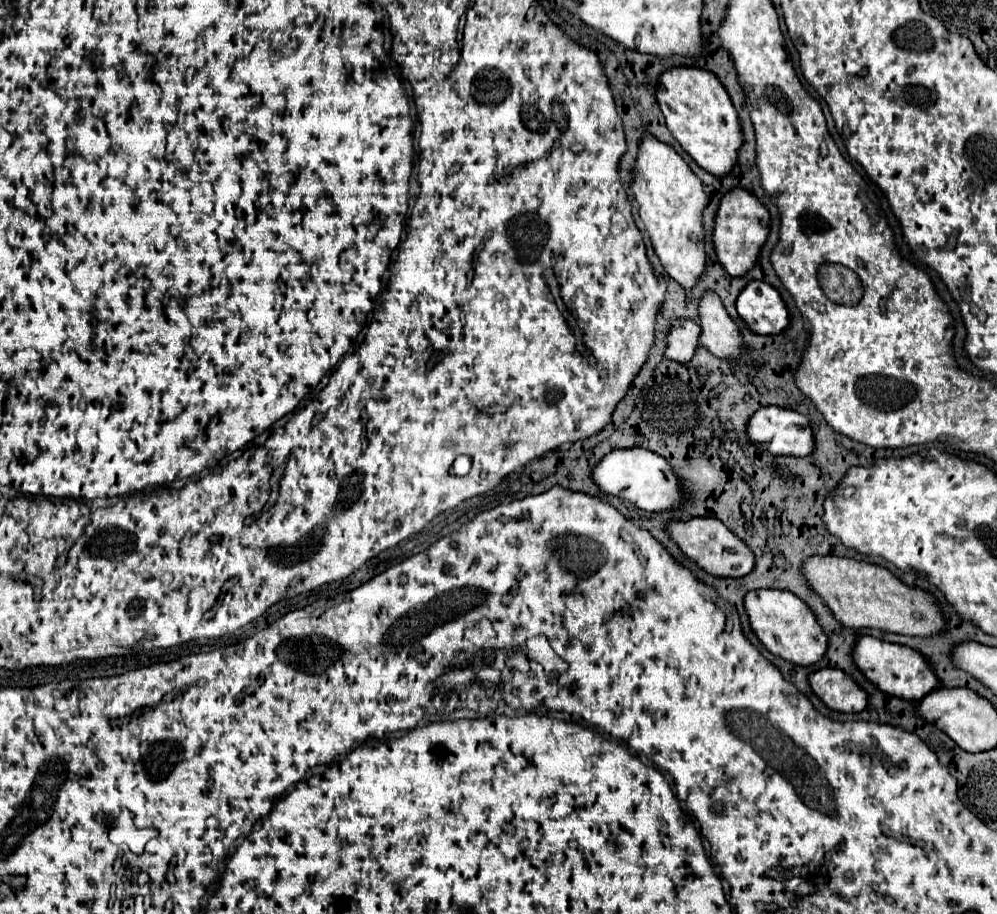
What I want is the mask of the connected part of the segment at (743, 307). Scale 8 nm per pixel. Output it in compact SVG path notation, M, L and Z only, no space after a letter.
M749 281L737 297L737 313L753 333L773 335L789 325L781 295L765 281Z

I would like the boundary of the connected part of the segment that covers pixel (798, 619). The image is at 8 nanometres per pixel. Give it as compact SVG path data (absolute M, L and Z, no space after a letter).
M759 589L759 591L749 591L743 597L743 607L749 617L749 623L753 627L753 633L759 637L759 641L767 647L769 653L795 663L795 665L813 665L817 663L823 653L825 653L825 633L817 625L817 619L809 609L805 609L805 603L793 593L777 591L777 589Z

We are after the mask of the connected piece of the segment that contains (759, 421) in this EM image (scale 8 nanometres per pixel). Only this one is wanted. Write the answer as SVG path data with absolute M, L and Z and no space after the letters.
M775 405L761 407L749 417L745 433L747 433L749 441L753 441L757 447L763 447L771 455L805 455L805 453L813 451L811 425L805 415L801 415L793 409L775 407Z

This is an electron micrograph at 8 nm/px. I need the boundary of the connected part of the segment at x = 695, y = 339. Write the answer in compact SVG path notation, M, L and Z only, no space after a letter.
M675 319L667 331L667 347L663 355L673 361L689 361L689 357L693 357L693 349L699 343L699 331L701 329L695 321Z

